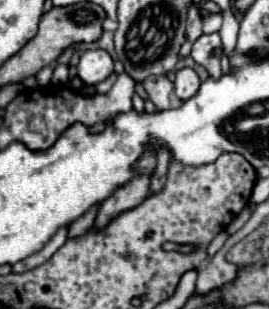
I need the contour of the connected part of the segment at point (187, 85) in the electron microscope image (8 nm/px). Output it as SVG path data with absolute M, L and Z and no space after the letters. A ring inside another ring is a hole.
M182 67L176 71L174 75L174 95L178 95L178 99L188 99L192 97L200 87L200 77L194 73L194 69L190 67Z

